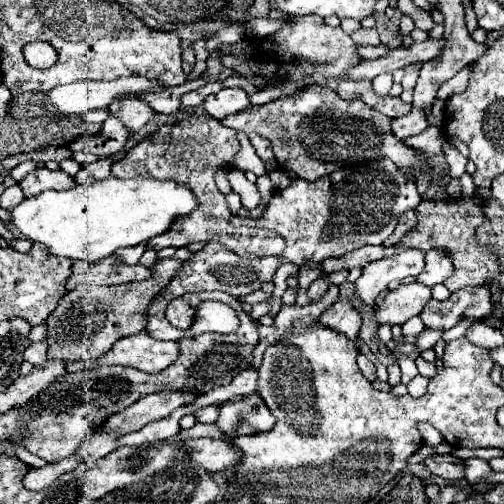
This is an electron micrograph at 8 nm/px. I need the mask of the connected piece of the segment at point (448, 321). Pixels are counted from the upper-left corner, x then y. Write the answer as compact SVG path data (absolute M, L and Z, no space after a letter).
M464 287L456 293L452 293L446 301L428 301L424 311L420 313L420 319L430 329L450 329L462 319L480 321L484 319L492 309L490 303L490 291L488 287Z

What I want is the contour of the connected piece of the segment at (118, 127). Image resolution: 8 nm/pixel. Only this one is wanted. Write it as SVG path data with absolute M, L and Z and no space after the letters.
M108 117L104 121L100 133L78 137L68 147L74 153L76 151L88 151L88 153L94 153L98 157L112 157L124 149L128 137L130 137L128 129L116 117Z

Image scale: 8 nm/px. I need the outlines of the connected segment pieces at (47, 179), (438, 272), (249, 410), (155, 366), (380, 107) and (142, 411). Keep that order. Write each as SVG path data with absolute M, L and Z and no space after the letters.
M46 167L28 173L20 181L24 197L34 197L46 189L72 189L74 185L76 185L74 179L68 173L64 173L62 169L60 171L48 171Z
M428 251L424 261L426 261L424 271L416 277L416 281L424 283L428 287L444 283L452 275L452 271L454 271L452 261L450 261L450 257L444 251Z
M248 395L224 403L220 407L220 419L216 425L220 425L226 439L236 435L256 435L274 427L274 415L260 395Z
M140 331L138 335L122 337L112 345L112 349L102 355L96 365L126 365L146 373L160 373L168 365L172 365L178 357L176 343L172 341L154 341Z
M358 81L356 85L358 85L358 89L354 89L354 91L362 91L362 101L368 107L372 107L372 109L388 115L388 117L402 117L402 115L408 115L412 109L412 103L404 103L400 97L376 95L370 81Z
M152 393L150 397L144 397L136 401L136 405L130 405L122 413L110 415L100 431L114 433L114 435L126 435L132 431L142 429L144 425L168 417L176 407L190 405L196 401L194 393Z

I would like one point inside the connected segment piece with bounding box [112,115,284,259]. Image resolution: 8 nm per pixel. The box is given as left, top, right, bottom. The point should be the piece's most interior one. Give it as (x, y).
(189, 152)

